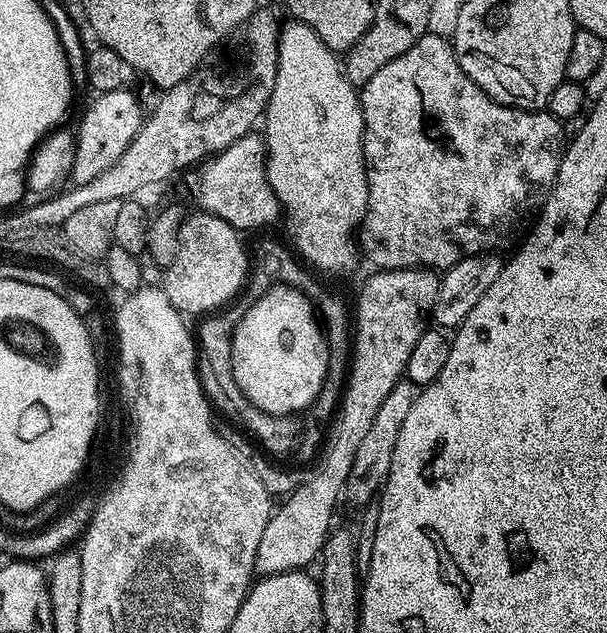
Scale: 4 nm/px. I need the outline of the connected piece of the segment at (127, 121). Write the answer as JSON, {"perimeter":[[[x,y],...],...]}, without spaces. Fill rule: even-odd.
{"perimeter":[[[128,89],[120,91],[103,91],[96,96],[97,100],[85,111],[81,119],[81,128],[75,131],[75,146],[72,148],[71,166],[68,170],[68,178],[72,186],[87,185],[99,173],[103,173],[131,145],[131,141],[139,133],[143,122],[141,115],[141,103]]]}

